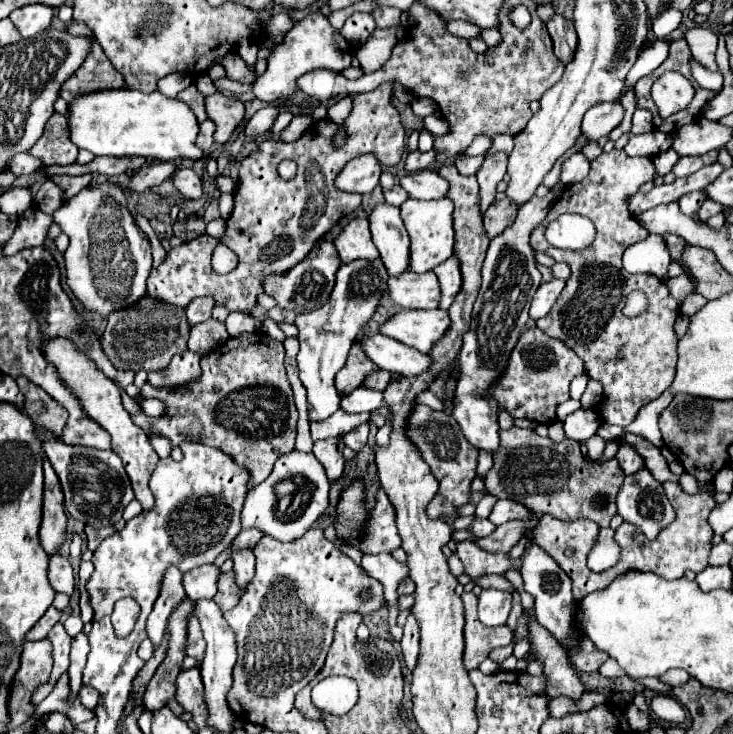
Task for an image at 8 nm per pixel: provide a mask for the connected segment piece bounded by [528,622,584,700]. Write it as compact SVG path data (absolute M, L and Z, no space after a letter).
M532 622L528 628L530 628L530 652L534 652L536 658L544 662L544 672L548 672L548 694L552 698L566 696L572 700L580 700L584 694L584 684L580 682L578 672L570 666L568 654L564 652L564 648L560 648L560 644L556 644L556 638L546 628L540 628L540 624Z

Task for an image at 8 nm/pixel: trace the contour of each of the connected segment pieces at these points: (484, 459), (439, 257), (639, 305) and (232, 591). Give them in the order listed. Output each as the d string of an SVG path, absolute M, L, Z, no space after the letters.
M480 452L480 458L478 458L478 470L476 470L480 480L484 480L484 478L486 478L488 470L492 468L492 464L494 464L492 456L488 456L488 452Z
M406 200L402 206L402 220L410 234L410 270L428 272L452 256L452 200Z
M634 290L630 296L628 296L628 300L626 300L626 306L624 306L624 316L628 316L628 318L636 318L636 316L640 316L642 312L646 312L648 310L648 298L646 298L646 294L642 292L642 290Z
M234 572L222 574L220 580L218 580L218 594L214 596L214 602L216 602L222 610L228 610L228 608L234 608L234 606L238 604L240 596L242 596L242 590L240 590L240 586L236 584Z

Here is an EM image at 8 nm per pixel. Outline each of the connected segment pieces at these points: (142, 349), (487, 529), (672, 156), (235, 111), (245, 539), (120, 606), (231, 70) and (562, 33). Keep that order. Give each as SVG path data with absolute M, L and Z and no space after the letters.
M146 294L144 298L140 298L140 302L134 302L124 310L110 314L106 330L102 334L102 348L112 364L120 370L152 372L166 368L174 354L186 350L188 328L190 324L186 320L184 308L168 304L164 300L154 300Z
M476 518L474 524L472 524L472 534L478 536L478 538L490 536L494 530L496 530L496 526L494 526L490 520L480 520L480 518Z
M670 148L668 152L662 152L662 154L658 154L656 158L654 158L654 164L656 164L656 172L660 174L660 176L664 176L664 174L668 174L670 170L672 170L672 166L676 164L676 160L678 160L678 154Z
M212 94L212 96L206 96L206 108L208 108L210 120L216 124L214 140L218 144L230 142L236 128L244 122L244 112L246 112L244 102L222 94Z
M244 528L232 542L232 548L244 548L244 546L256 546L258 540L264 536L262 530L258 528Z
M122 598L116 602L111 615L111 622L118 638L124 638L130 634L139 613L139 605L133 598Z
M235 52L229 53L224 58L221 58L219 63L224 66L224 68L227 68L227 77L229 79L242 84L252 84L258 74L264 73L267 66L265 59L258 59L257 70L250 71L244 60Z
M558 14L546 26L548 26L548 32L554 42L554 54L558 56L558 60L562 64L568 64L572 60L572 56L576 52L576 44L578 44L574 26L564 16L558 16Z

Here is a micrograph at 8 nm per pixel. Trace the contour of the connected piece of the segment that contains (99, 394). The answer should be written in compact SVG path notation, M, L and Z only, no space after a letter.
M64 338L50 340L48 344L44 344L44 354L58 368L64 382L82 400L82 408L88 412L88 416L92 416L92 420L96 420L112 436L112 450L122 458L124 468L130 476L134 494L136 494L138 502L144 506L144 512L150 512L154 508L154 494L150 492L148 482L150 482L150 476L152 476L154 468L158 466L160 458L154 452L154 448L150 446L150 440L144 434L144 430L140 430L140 426L136 426L134 420L130 418L130 414L124 410L120 390L106 376L100 376L100 372L96 372L94 364L82 352L78 352L70 340L64 340Z

